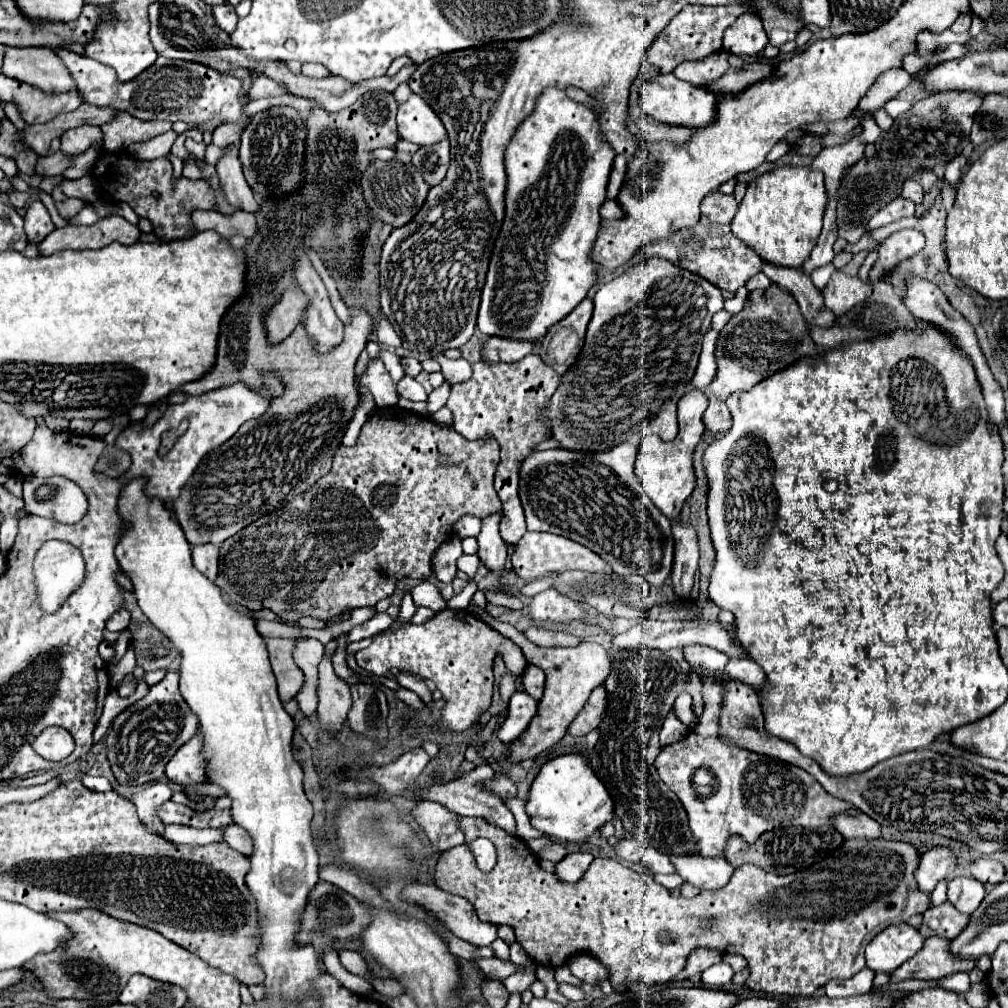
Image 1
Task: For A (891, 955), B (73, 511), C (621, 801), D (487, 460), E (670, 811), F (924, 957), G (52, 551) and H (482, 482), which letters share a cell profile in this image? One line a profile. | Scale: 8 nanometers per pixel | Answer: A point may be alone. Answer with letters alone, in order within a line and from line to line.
A
B
C E
D H
F
G

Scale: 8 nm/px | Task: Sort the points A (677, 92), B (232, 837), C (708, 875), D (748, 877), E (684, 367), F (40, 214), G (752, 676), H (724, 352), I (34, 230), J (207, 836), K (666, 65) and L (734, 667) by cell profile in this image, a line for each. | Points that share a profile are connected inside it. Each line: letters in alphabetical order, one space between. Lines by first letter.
A
B
C
D
E
F I
G L
H
J
K

